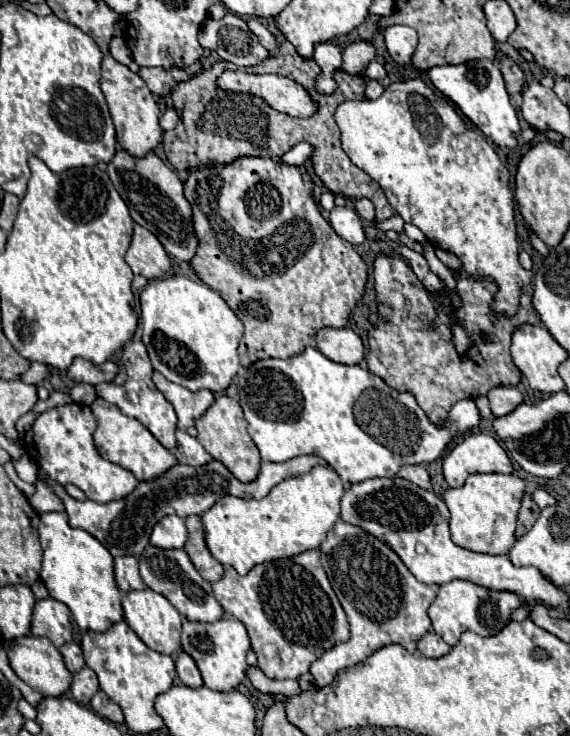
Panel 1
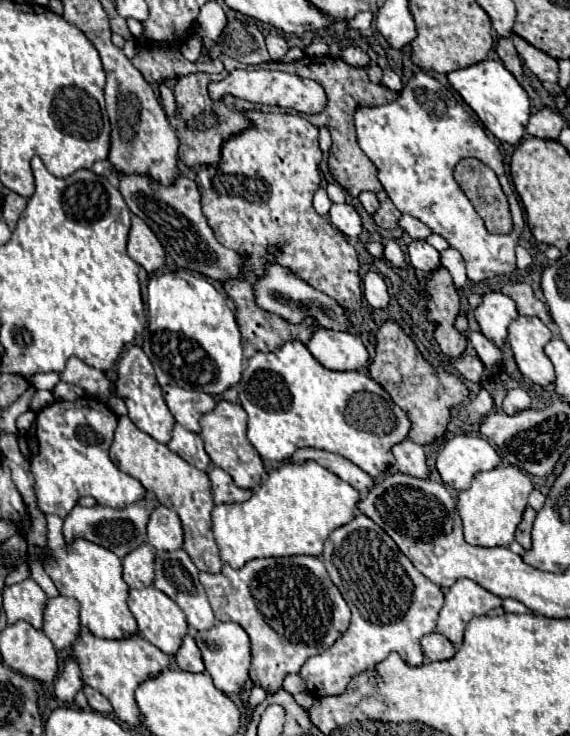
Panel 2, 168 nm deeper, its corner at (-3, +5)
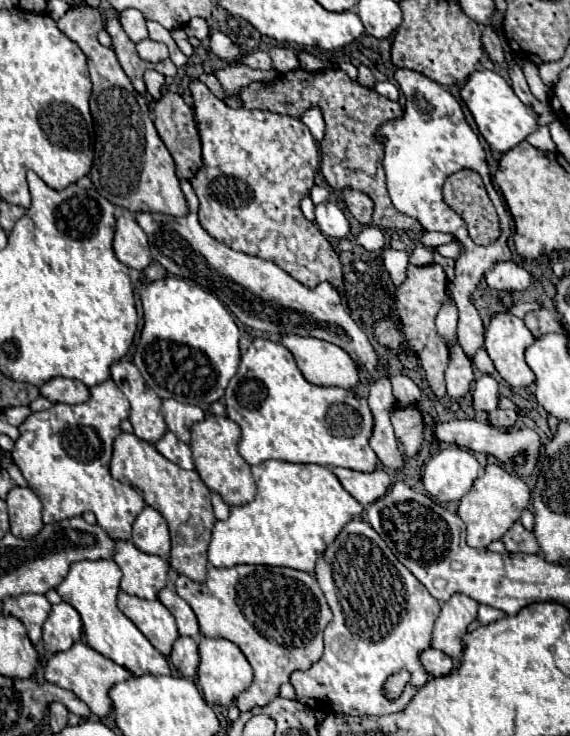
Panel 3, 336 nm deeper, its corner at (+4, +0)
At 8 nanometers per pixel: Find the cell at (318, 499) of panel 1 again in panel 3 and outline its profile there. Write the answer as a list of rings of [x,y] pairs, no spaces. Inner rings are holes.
[[[267,460],[251,466],[257,496],[245,506],[233,506],[227,520],[217,520],[209,544],[209,562],[217,568],[237,564],[281,566],[313,572],[317,558],[337,538],[343,526],[363,514],[363,506],[341,486],[327,466]]]

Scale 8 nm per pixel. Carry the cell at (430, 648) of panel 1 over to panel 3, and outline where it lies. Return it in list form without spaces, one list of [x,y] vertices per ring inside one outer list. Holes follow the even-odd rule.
[[[429,648],[421,654],[421,664],[429,676],[447,676],[453,670],[453,660],[435,648]]]

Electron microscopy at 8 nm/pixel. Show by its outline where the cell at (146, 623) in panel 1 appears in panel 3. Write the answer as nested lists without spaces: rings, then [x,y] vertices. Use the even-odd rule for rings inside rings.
[[[125,592],[117,596],[119,610],[145,634],[145,638],[165,656],[179,638],[175,618],[159,600],[143,600]]]

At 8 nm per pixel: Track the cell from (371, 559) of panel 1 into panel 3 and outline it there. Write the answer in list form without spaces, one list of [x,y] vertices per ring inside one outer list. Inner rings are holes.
[[[351,520],[335,538],[335,542],[317,560],[315,578],[327,598],[333,612],[333,620],[325,628],[325,652],[305,672],[293,672],[291,684],[295,684],[297,700],[311,710],[327,714],[351,714],[351,716],[383,716],[401,712],[415,692],[429,680],[425,668],[421,666],[421,652],[431,646],[433,622],[439,616],[439,602],[427,592],[423,584],[395,558],[381,536],[371,528],[369,522]],[[393,670],[409,670],[411,682],[399,700],[389,702],[381,690]]]

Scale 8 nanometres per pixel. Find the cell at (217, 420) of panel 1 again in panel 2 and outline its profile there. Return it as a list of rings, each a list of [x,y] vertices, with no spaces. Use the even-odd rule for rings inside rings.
[[[220,401],[210,413],[204,413],[200,419],[202,427],[202,439],[208,457],[212,459],[214,465],[220,465],[224,471],[228,471],[234,479],[234,483],[242,489],[254,489],[260,485],[262,475],[266,473],[262,459],[254,445],[246,437],[246,411],[240,403],[230,403],[230,401]]]

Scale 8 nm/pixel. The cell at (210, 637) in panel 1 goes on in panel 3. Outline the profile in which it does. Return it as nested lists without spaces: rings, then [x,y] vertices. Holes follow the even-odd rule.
[[[203,638],[199,644],[199,670],[197,670],[197,686],[203,692],[203,698],[209,706],[229,706],[241,692],[249,688],[253,682],[253,670],[245,660],[243,652],[229,640],[209,640]]]

